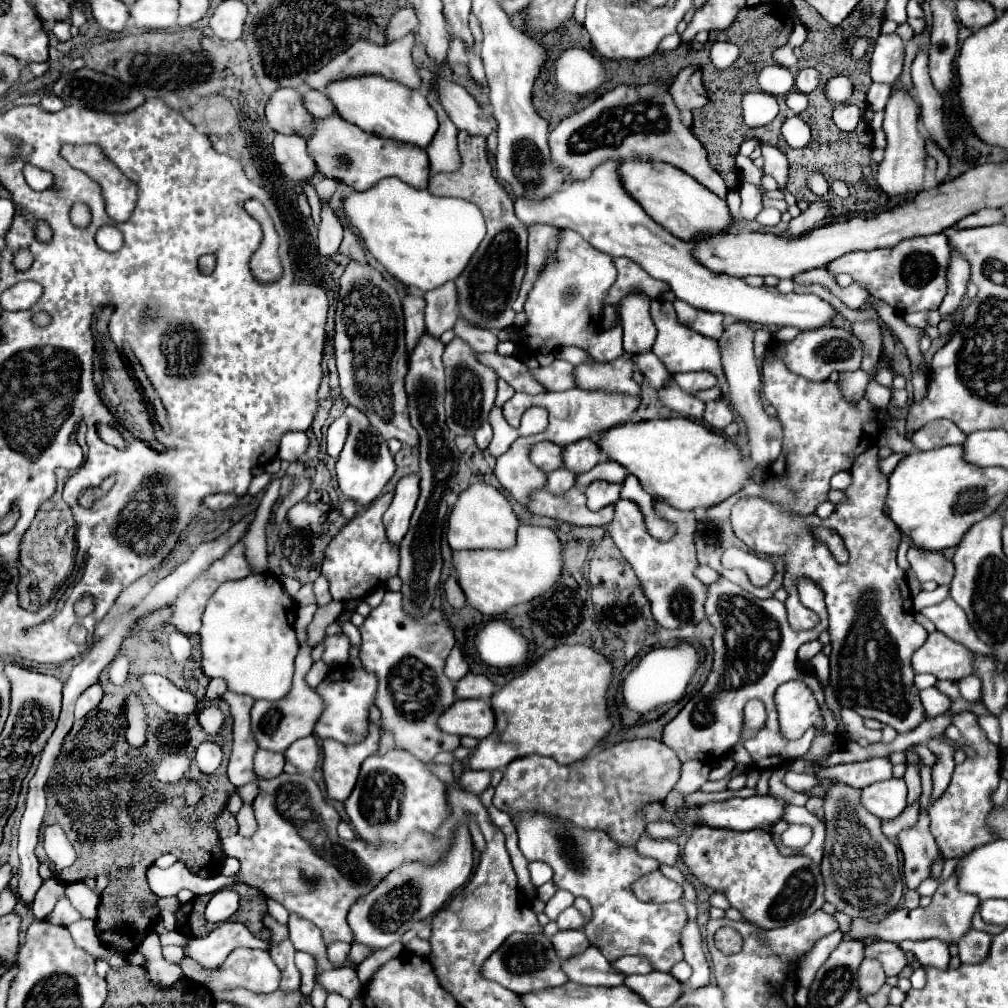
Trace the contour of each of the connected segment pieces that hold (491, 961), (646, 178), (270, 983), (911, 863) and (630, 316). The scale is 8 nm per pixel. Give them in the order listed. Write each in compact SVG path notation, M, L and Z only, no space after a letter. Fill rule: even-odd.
M511 934L483 964L483 976L499 982L501 986L517 992L519 996L527 992L537 992L545 988L563 986L567 974L561 968L561 960L549 940L543 934Z
M623 160L619 164L619 178L627 194L637 200L643 210L665 230L681 240L691 240L695 234L715 234L727 230L733 224L727 202L703 188L695 178L687 176L683 170L667 162L641 162L641 160Z
M237 948L233 950L227 960L211 970L211 972L205 972L195 960L191 958L183 958L179 962L179 966L183 968L183 974L195 982L207 982L211 990L227 990L227 988L247 988L251 992L257 992L257 994L263 994L263 992L275 992L279 988L279 970L275 966L275 962L271 960L271 954L269 950L249 950L249 948Z
M927 810L919 812L915 826L899 832L899 848L903 852L903 874L909 890L917 890L921 880L931 876L931 864L939 856L937 842L929 832Z
M633 294L619 302L623 322L623 350L631 356L649 352L655 344L657 328L649 316L649 298L645 294Z

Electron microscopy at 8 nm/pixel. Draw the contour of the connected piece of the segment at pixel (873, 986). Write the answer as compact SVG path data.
M863 960L859 966L859 998L865 1000L867 994L875 994L885 984L885 972L879 960Z

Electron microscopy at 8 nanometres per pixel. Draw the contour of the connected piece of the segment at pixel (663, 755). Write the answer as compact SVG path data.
M653 738L619 742L611 748L605 748L569 766L563 766L555 762L553 758L527 756L527 758L513 760L505 768L501 782L495 786L493 806L507 814L515 814L519 810L541 810L541 812L547 812L559 818L567 818L575 826L581 826L581 828L601 828L609 832L609 836L615 838L617 842L635 844L641 832L645 830L645 824L637 818L637 808L653 800L663 800L677 784L679 772L681 772L681 762L675 756L675 752L671 752L671 748L667 748L663 742L653 740Z

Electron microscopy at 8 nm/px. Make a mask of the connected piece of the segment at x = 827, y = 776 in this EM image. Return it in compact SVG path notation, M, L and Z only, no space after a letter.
M871 758L865 762L853 764L837 764L815 770L815 776L821 780L831 780L837 784L845 784L851 788L865 788L867 784L889 780L891 778L891 762L887 758Z

